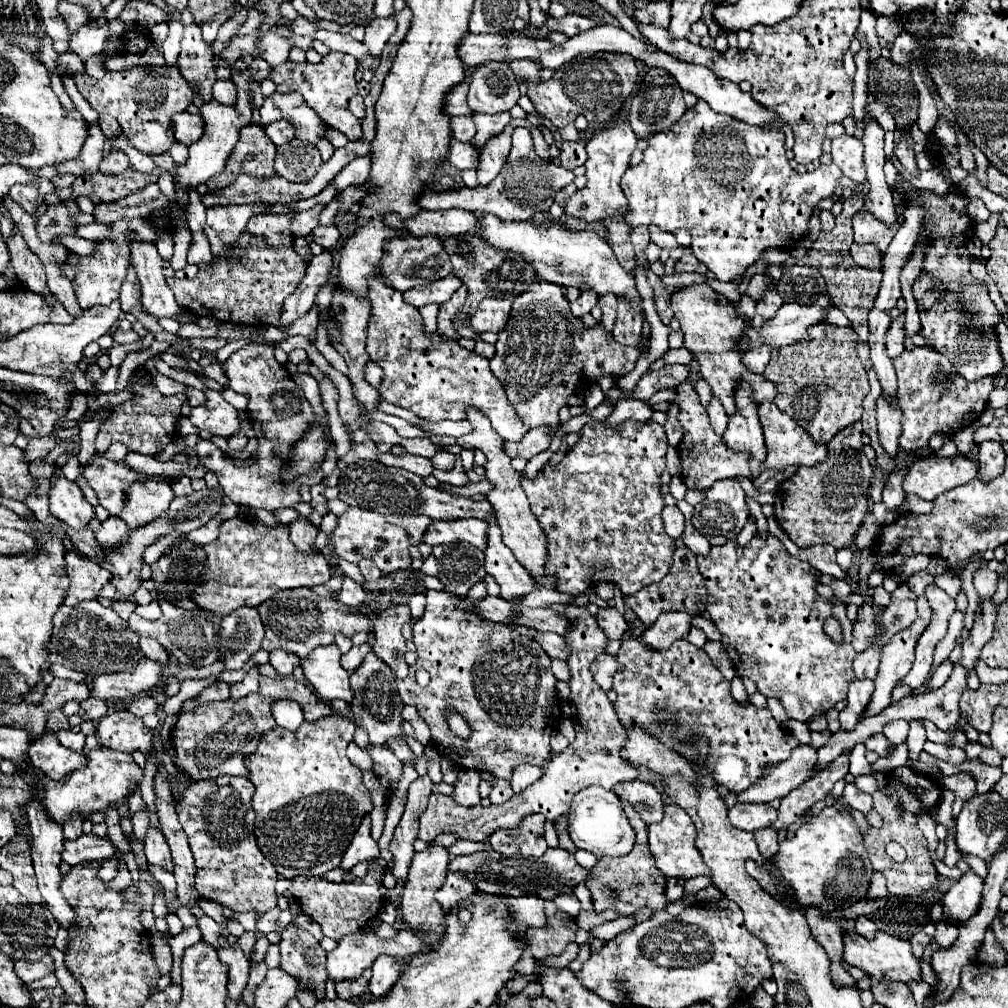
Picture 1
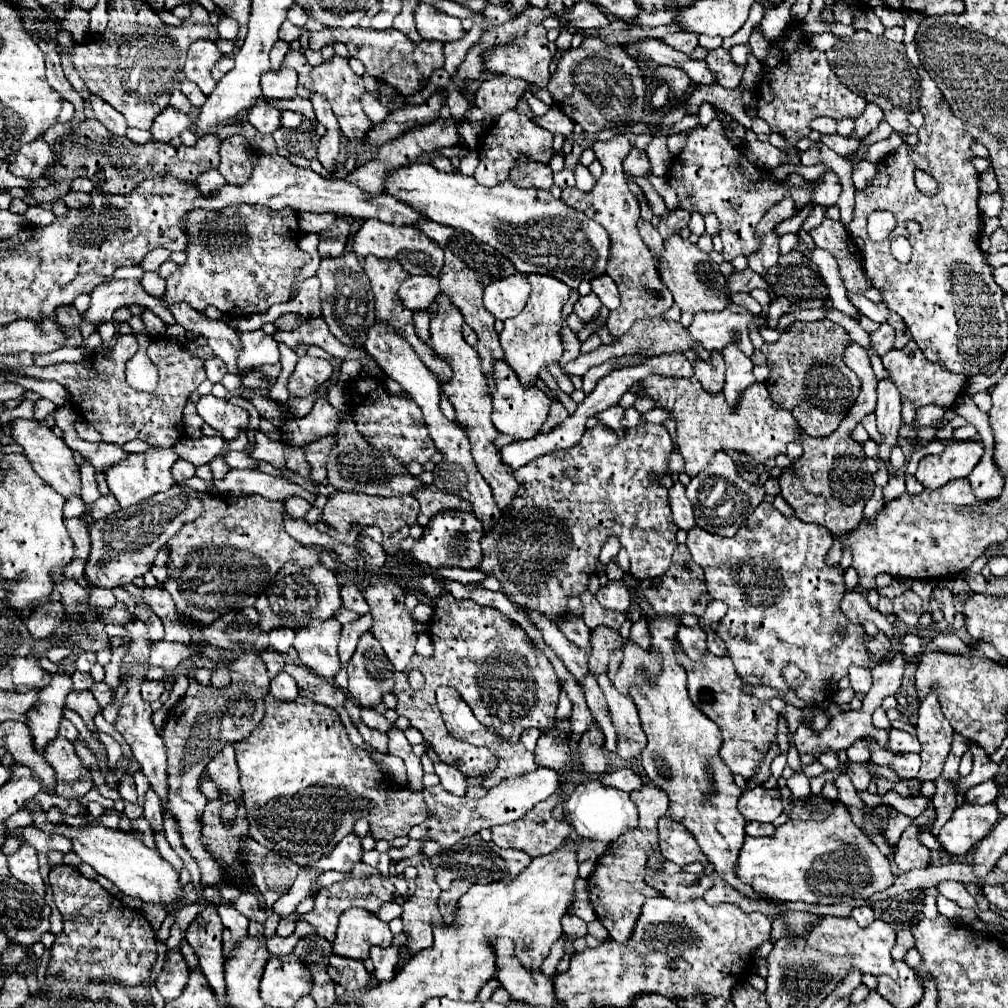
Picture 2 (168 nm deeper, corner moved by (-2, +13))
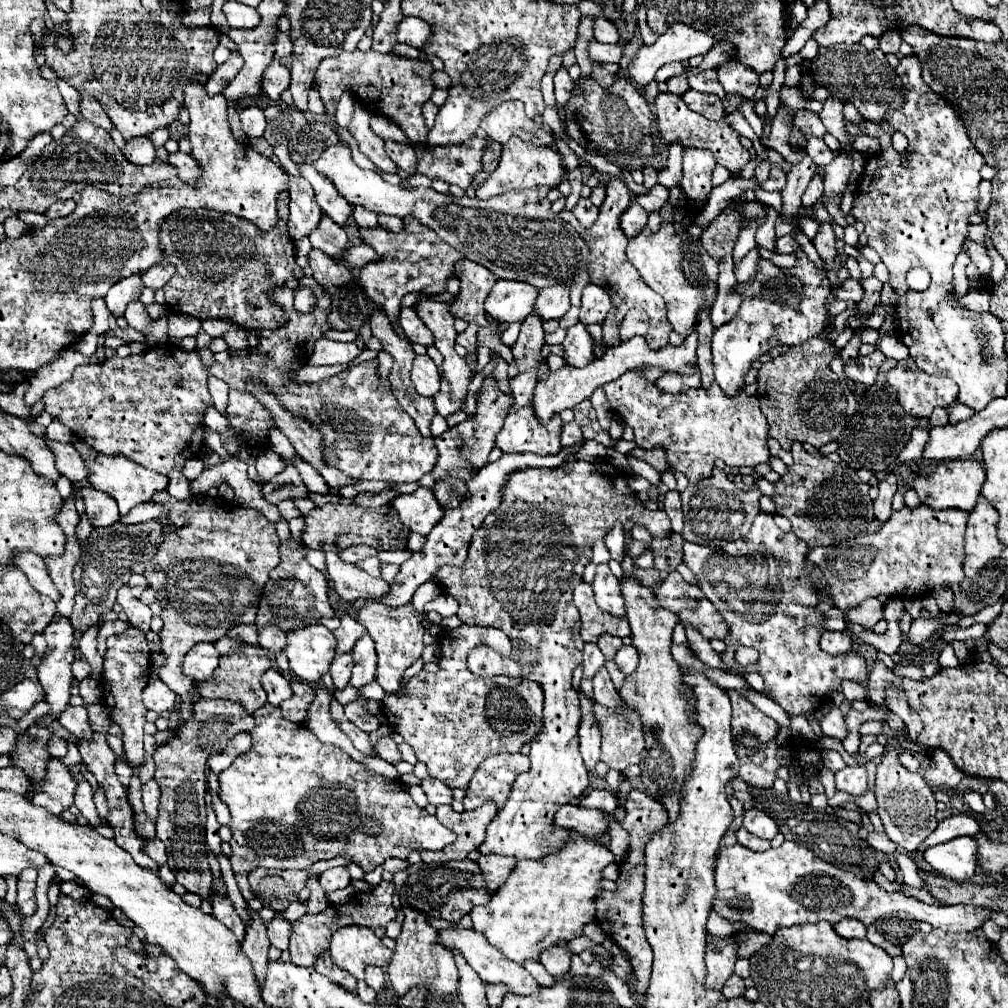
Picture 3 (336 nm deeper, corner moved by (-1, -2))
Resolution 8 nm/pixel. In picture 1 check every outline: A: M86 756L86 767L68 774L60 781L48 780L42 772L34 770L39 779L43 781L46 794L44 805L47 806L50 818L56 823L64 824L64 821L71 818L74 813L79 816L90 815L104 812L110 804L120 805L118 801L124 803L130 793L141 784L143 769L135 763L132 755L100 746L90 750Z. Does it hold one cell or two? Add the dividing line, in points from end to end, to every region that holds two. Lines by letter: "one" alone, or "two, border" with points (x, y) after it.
A: one

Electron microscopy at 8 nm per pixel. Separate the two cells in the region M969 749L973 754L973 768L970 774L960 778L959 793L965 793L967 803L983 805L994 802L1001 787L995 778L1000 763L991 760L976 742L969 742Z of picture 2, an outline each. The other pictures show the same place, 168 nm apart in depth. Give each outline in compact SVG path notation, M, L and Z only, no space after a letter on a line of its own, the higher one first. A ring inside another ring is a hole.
M969 742L969 749L973 754L973 768L970 774L960 778L959 793L966 793L972 786L996 777L1000 766L1000 763L990 759L990 755L986 754L986 751L980 744Z
M990 778L981 784L972 786L965 793L964 800L971 804L989 804L996 801L999 796L1001 785L996 778Z

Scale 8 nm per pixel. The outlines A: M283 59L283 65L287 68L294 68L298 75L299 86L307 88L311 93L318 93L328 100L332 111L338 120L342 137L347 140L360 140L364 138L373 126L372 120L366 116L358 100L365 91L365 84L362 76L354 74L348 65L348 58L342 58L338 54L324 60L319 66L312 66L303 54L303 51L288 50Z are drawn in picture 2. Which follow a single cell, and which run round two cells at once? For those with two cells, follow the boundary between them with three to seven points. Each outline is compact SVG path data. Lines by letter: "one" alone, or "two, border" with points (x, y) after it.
A: one

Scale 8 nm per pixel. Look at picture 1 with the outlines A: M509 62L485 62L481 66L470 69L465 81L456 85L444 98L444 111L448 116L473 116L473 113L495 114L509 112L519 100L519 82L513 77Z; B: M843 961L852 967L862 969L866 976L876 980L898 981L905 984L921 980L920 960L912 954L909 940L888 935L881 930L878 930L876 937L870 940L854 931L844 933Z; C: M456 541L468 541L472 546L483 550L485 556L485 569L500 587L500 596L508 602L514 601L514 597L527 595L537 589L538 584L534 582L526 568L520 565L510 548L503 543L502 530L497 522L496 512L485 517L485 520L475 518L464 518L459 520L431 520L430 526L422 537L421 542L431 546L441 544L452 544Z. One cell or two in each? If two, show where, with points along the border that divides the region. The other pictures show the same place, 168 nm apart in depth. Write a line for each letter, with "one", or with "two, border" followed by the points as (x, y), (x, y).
A: two, border (468, 77), (466, 100), (468, 107), (473, 112)
B: one
C: two, border (485, 519), (487, 529), (484, 550)

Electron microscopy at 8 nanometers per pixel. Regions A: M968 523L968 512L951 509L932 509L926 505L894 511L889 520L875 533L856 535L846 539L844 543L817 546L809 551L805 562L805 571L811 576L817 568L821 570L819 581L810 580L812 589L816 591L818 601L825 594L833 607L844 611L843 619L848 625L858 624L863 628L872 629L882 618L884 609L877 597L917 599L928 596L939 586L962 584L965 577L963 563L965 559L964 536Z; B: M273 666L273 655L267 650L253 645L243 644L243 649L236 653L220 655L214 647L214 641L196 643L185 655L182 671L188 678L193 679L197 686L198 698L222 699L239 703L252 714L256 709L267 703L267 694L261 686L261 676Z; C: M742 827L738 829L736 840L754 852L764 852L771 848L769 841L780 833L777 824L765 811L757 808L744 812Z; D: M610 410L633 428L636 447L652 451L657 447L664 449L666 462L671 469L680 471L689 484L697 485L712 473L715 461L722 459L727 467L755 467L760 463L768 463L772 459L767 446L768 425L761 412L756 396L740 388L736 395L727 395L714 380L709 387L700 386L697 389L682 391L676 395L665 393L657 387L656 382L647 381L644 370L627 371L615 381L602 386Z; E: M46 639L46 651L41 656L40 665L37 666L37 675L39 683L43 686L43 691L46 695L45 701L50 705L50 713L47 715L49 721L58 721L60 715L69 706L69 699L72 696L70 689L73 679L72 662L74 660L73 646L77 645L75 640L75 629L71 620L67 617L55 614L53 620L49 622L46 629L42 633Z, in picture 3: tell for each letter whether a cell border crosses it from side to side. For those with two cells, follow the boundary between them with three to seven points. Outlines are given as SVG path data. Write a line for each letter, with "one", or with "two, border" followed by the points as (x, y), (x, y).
A: two, border (876, 598), (867, 597), (844, 612)
B: two, border (220, 655), (218, 664), (210, 675), (203, 681), (194, 682)
C: two, border (742, 827), (744, 826), (751, 833), (768, 841)
D: one
E: one

